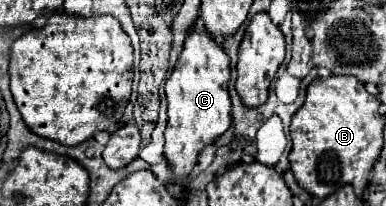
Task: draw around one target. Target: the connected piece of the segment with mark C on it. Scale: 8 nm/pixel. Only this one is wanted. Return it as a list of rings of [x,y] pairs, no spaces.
[[[189,28],[183,50],[179,54],[179,60],[171,72],[171,78],[165,84],[165,96],[167,96],[167,130],[165,130],[165,156],[169,160],[169,166],[175,174],[175,178],[183,178],[191,174],[193,166],[197,164],[199,152],[207,146],[213,144],[217,136],[221,136],[229,126],[231,126],[231,98],[229,98],[229,78],[231,78],[231,68],[229,68],[229,56],[221,44],[215,42],[207,30],[193,30]]]

